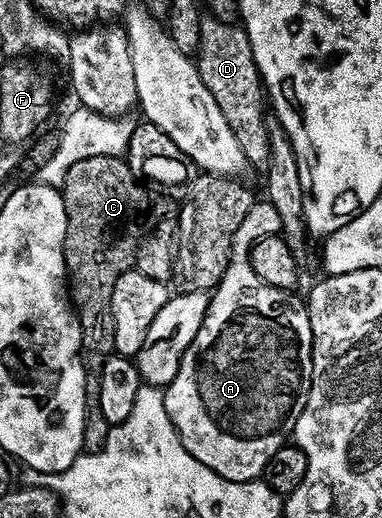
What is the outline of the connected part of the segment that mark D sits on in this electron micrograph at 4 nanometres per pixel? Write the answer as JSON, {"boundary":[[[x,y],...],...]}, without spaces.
{"boundary":[[[213,17],[203,18],[196,62],[204,85],[208,85],[208,93],[216,97],[216,105],[220,105],[224,121],[228,121],[228,129],[232,129],[236,141],[240,141],[247,164],[253,165],[258,159],[258,139],[266,141],[269,137],[266,129],[268,113],[262,109],[264,88],[245,27]]]}

